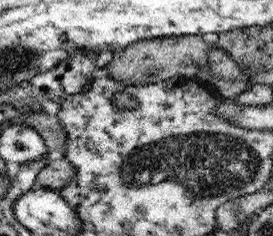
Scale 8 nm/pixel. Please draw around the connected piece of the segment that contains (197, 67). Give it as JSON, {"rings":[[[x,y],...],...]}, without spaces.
{"rings":[[[186,35],[186,36],[171,36],[158,37],[155,39],[144,39],[129,45],[123,49],[123,57],[115,57],[111,63],[109,58],[106,60],[105,68],[110,72],[110,77],[115,81],[121,82],[126,86],[144,86],[163,81],[173,76],[200,76],[200,70],[208,63],[207,45],[203,36]]]}

